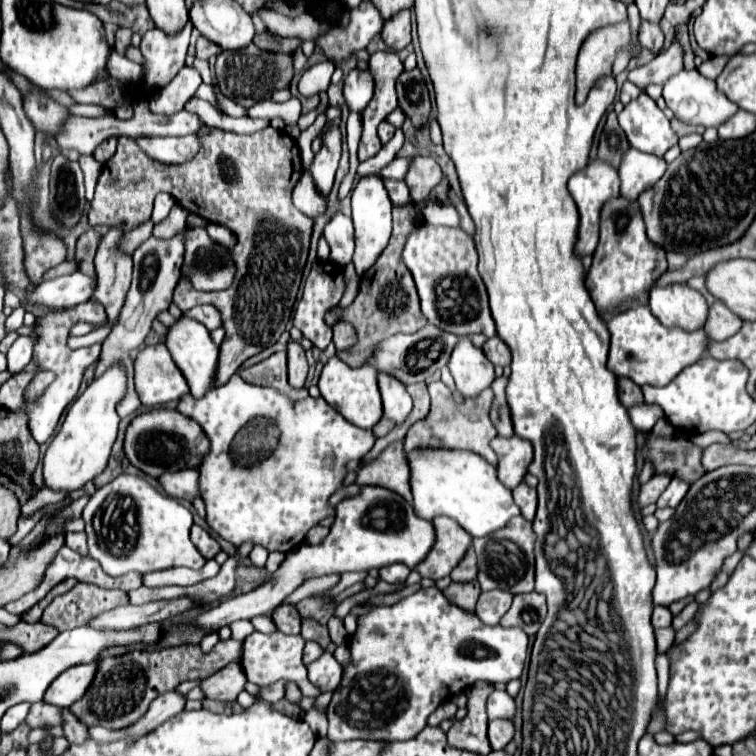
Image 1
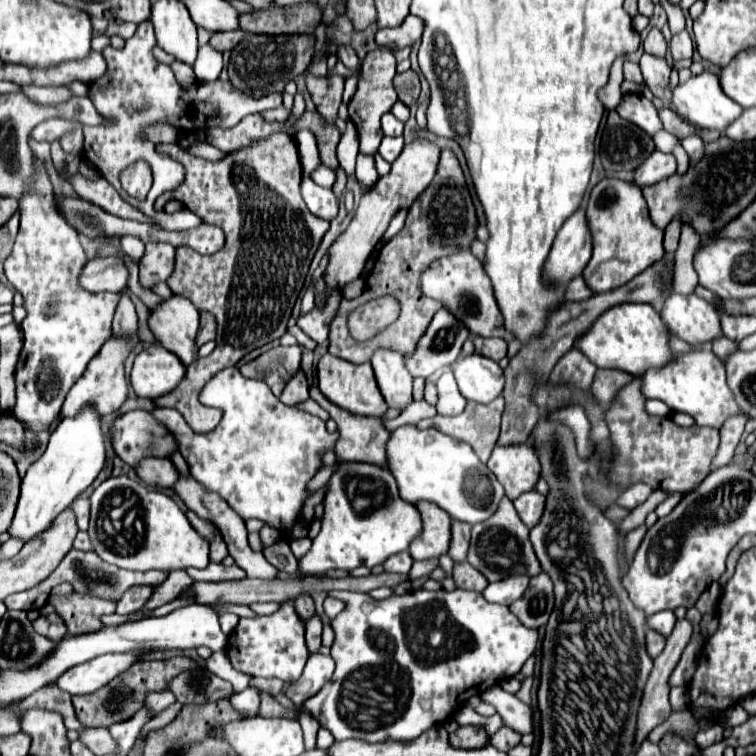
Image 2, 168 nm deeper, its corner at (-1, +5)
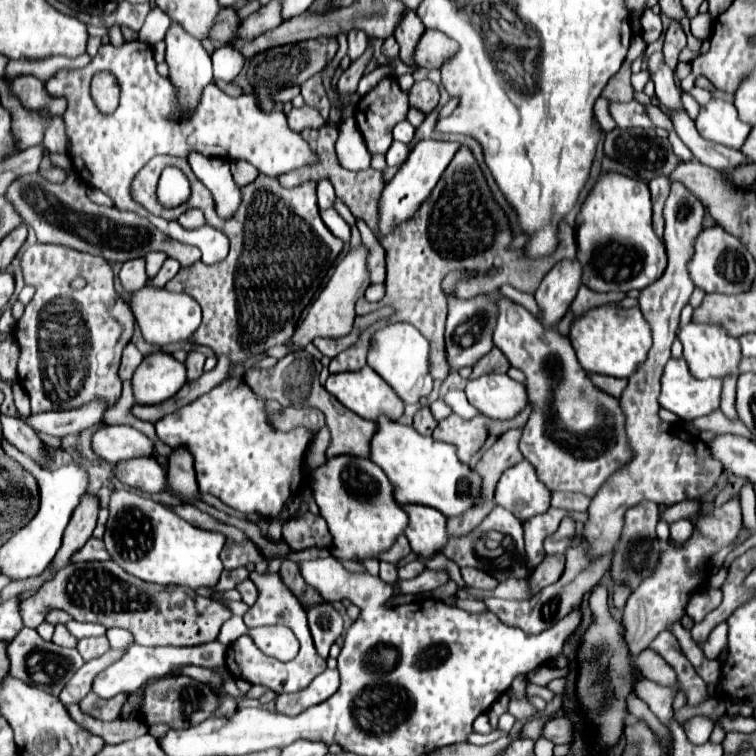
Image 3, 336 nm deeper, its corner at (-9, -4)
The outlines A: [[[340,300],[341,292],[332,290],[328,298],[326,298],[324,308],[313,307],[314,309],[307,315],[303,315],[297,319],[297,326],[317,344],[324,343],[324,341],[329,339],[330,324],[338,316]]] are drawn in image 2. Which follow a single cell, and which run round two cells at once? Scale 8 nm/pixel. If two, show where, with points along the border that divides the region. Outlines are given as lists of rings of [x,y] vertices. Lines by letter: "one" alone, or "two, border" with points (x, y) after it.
A: one

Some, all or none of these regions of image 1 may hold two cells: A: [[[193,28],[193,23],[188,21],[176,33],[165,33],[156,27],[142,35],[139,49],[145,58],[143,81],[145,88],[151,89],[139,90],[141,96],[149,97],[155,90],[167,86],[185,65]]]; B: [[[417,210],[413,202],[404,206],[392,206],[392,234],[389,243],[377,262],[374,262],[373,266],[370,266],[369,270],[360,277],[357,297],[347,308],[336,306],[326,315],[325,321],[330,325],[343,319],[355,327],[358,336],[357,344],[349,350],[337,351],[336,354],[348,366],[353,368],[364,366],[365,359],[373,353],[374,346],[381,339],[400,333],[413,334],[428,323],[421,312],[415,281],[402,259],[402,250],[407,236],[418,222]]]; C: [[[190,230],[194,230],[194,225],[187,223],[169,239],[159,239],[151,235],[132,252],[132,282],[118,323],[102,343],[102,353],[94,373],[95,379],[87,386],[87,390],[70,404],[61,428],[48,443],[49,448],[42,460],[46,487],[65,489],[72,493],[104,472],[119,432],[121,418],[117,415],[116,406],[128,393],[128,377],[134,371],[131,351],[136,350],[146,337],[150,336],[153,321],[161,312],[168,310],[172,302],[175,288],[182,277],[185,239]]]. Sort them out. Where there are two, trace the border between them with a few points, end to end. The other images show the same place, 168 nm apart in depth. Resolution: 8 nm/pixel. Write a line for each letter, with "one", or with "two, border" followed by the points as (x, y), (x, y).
A: one
B: one
C: two, border (129, 373), (126, 365), (117, 360), (95, 377)

